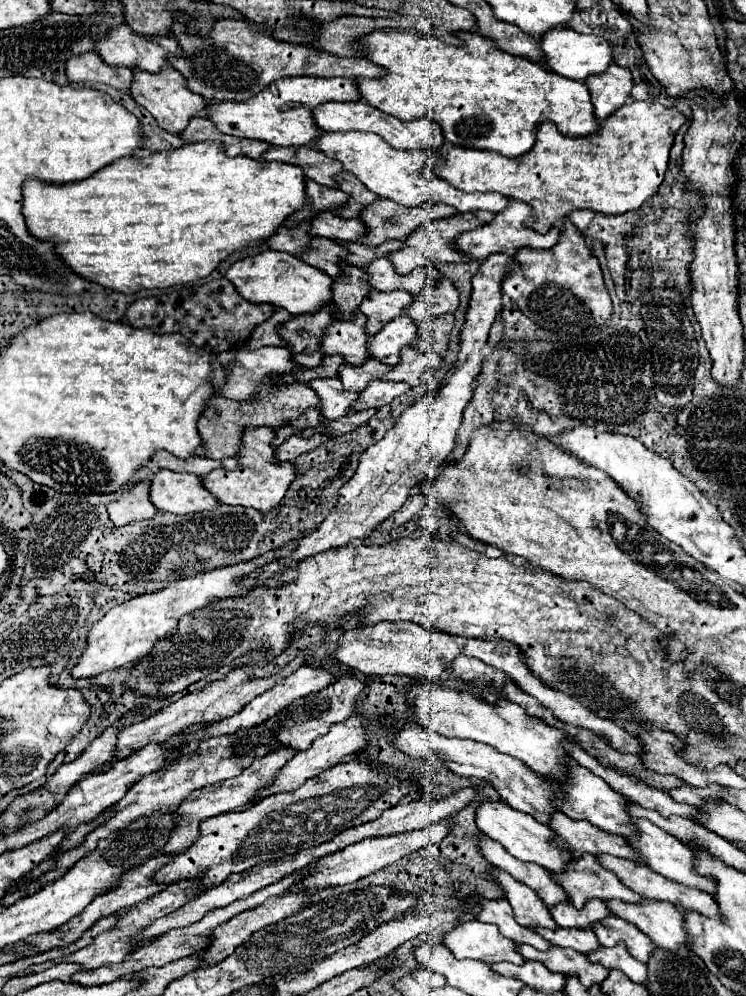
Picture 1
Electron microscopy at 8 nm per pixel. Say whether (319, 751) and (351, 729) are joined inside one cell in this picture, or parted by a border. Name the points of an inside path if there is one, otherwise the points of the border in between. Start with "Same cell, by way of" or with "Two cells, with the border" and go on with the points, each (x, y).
Same cell, by way of (333, 738)

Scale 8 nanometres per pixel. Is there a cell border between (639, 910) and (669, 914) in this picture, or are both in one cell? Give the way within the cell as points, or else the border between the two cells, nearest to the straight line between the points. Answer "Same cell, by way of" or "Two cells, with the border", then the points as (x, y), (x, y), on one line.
Same cell, by way of (654, 909)

